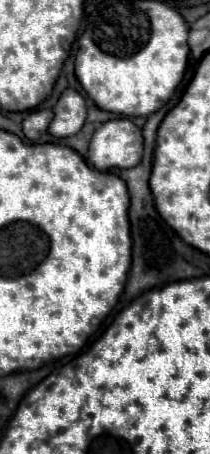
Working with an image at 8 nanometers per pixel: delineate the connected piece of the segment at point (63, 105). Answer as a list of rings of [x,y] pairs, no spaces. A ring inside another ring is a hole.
[[[67,88],[59,96],[53,112],[55,112],[55,118],[53,118],[51,126],[49,126],[49,132],[53,136],[57,136],[57,138],[73,136],[73,134],[77,134],[81,130],[81,126],[83,126],[83,122],[87,118],[85,98],[77,90]]]

